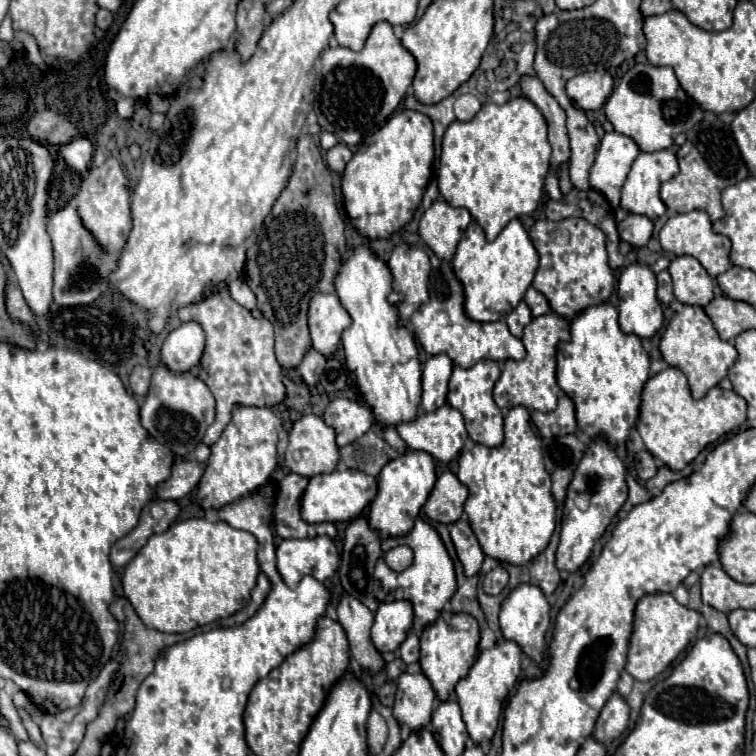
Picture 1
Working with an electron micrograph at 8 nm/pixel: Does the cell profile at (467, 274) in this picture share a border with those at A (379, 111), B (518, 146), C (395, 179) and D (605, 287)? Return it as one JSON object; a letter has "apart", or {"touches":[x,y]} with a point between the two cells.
{"A":"apart","B":{"touches":[498,233]},"C":"apart","D":{"touches":[538,256]}}

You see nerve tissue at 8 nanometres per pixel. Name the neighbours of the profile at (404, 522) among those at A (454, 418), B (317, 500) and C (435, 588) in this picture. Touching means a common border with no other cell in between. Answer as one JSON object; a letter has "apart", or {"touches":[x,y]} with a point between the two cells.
{"A":{"touches":[427,453]},"B":{"touches":[374,497]},"C":{"touches":[403,532]}}

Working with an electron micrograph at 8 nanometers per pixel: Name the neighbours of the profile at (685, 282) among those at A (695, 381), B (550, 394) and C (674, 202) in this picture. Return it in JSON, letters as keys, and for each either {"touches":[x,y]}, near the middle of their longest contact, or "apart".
{"A":{"touches":[695,305]},"B":"apart","C":"apart"}

